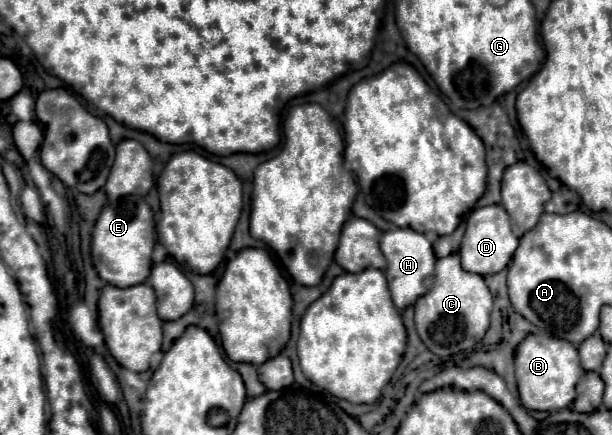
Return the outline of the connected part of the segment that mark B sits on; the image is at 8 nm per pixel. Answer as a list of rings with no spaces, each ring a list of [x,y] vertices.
[[[528,334],[516,348],[516,382],[524,408],[562,410],[576,398],[576,382],[584,374],[572,342],[548,334]]]

